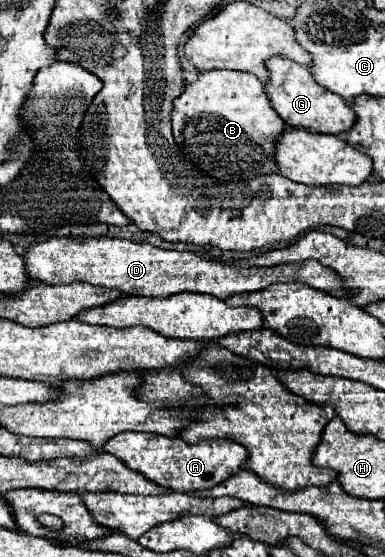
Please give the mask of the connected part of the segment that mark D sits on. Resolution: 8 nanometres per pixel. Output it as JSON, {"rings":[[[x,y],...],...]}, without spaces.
{"rings":[[[51,237],[27,247],[25,269],[31,279],[39,279],[47,285],[69,285],[73,281],[83,281],[89,285],[99,285],[107,289],[119,289],[123,295],[143,295],[143,297],[169,297],[173,293],[193,291],[207,293],[217,299],[227,299],[235,293],[249,293],[265,289],[273,283],[305,283],[313,289],[347,299],[347,291],[341,291],[341,277],[329,271],[317,261],[283,263],[277,267],[233,267],[229,263],[219,263],[205,259],[201,253],[189,251],[167,251],[153,247],[149,243],[133,243],[127,239],[111,237]]]}

